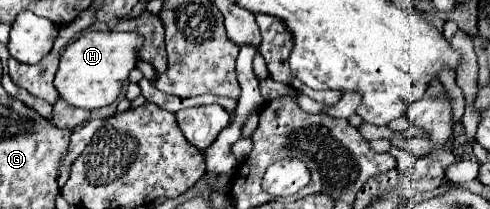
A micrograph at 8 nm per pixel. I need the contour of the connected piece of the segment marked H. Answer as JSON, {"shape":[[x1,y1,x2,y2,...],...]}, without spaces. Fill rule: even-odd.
{"shape":[[84,31,78,39,68,43,60,57,60,65,54,77,54,87,58,95,72,107,100,109,114,103,120,95,122,83,128,73,136,67,136,45,142,37,136,33,114,33,114,31]]}

